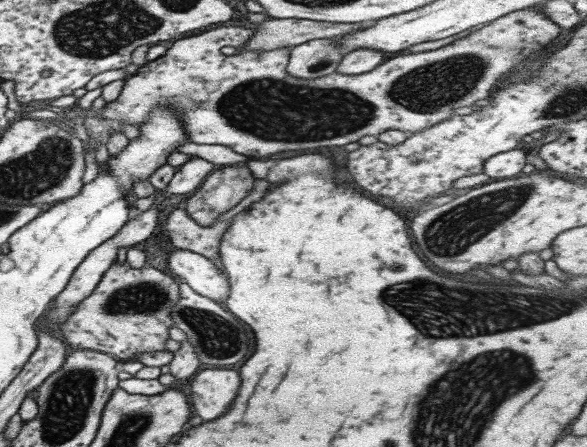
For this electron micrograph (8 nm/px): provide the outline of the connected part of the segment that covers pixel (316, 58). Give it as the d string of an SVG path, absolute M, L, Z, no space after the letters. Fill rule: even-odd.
M335 37L308 40L291 47L286 71L295 78L316 79L335 71L342 55Z

